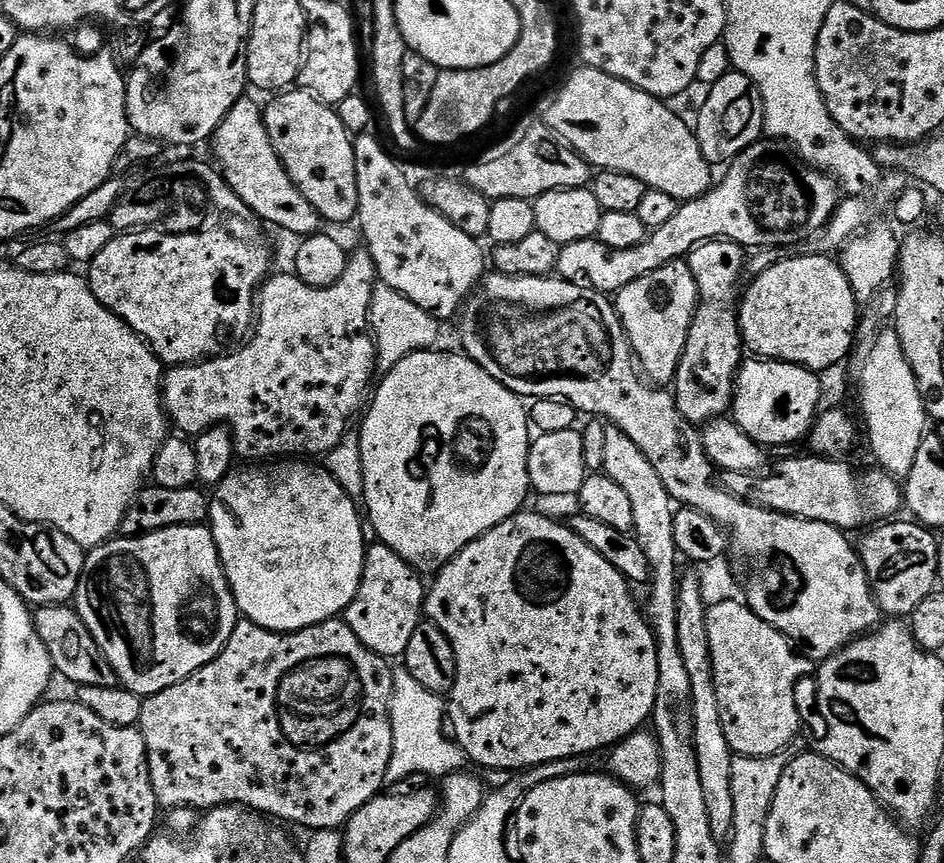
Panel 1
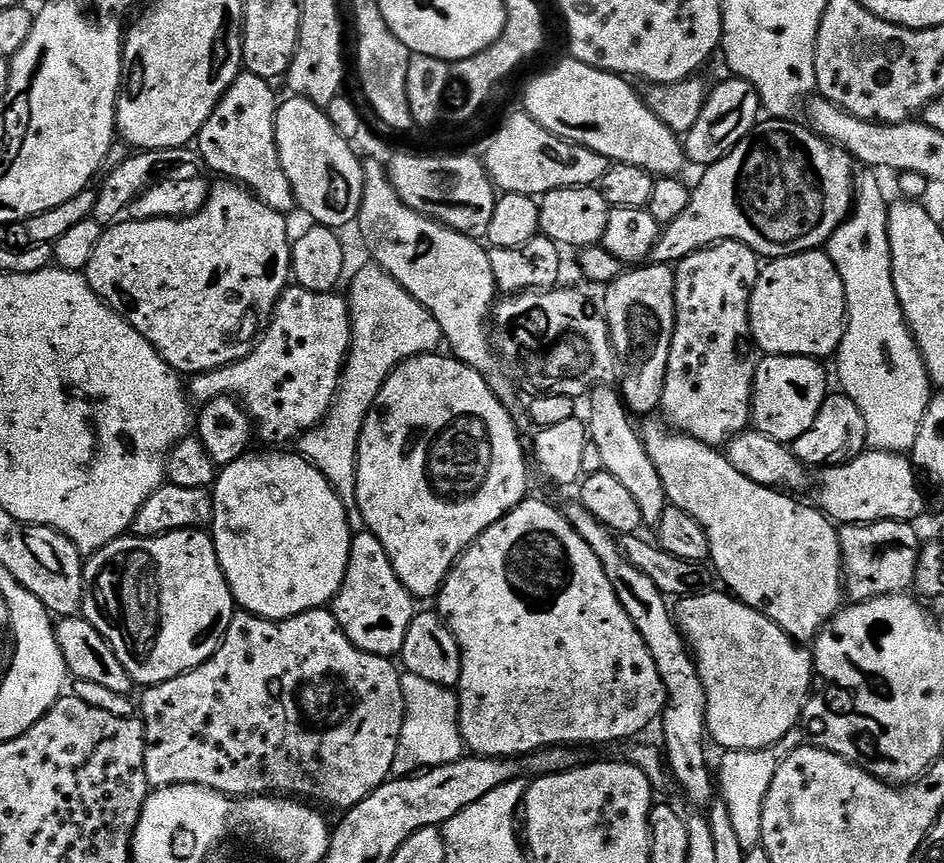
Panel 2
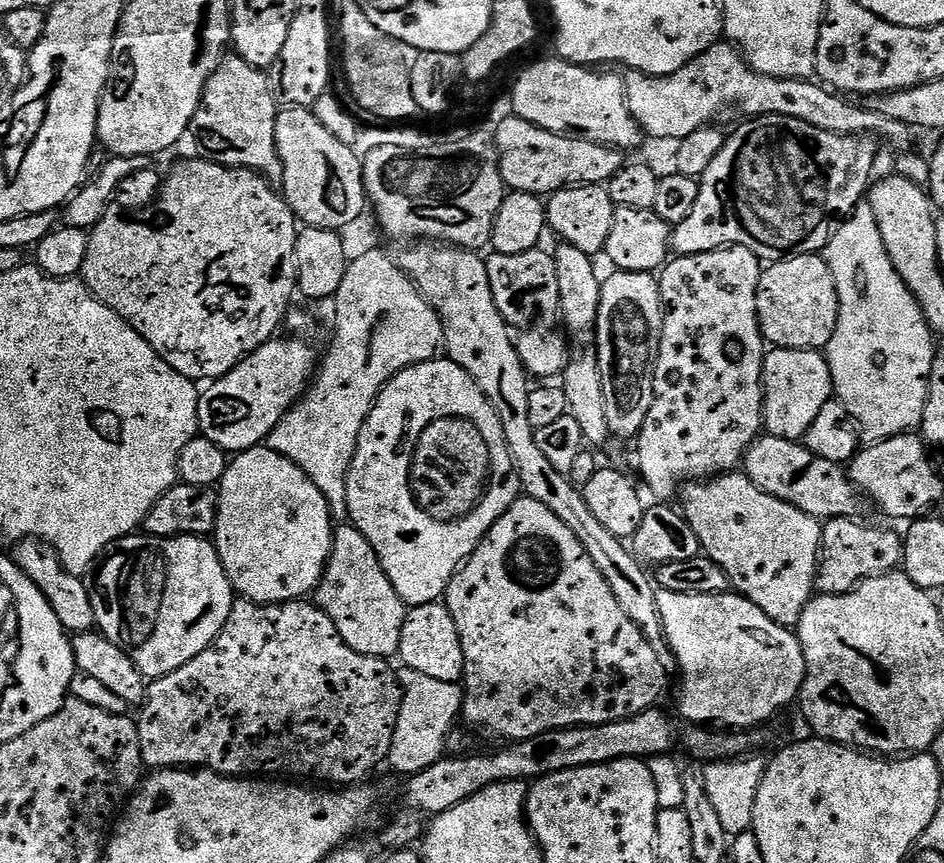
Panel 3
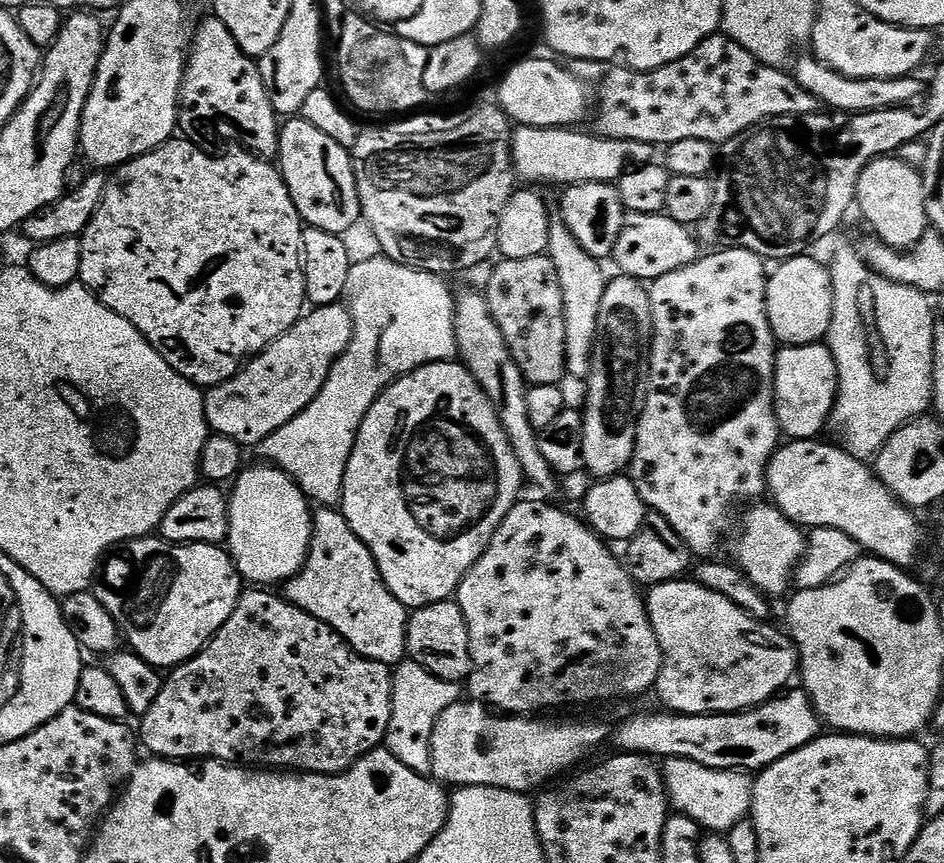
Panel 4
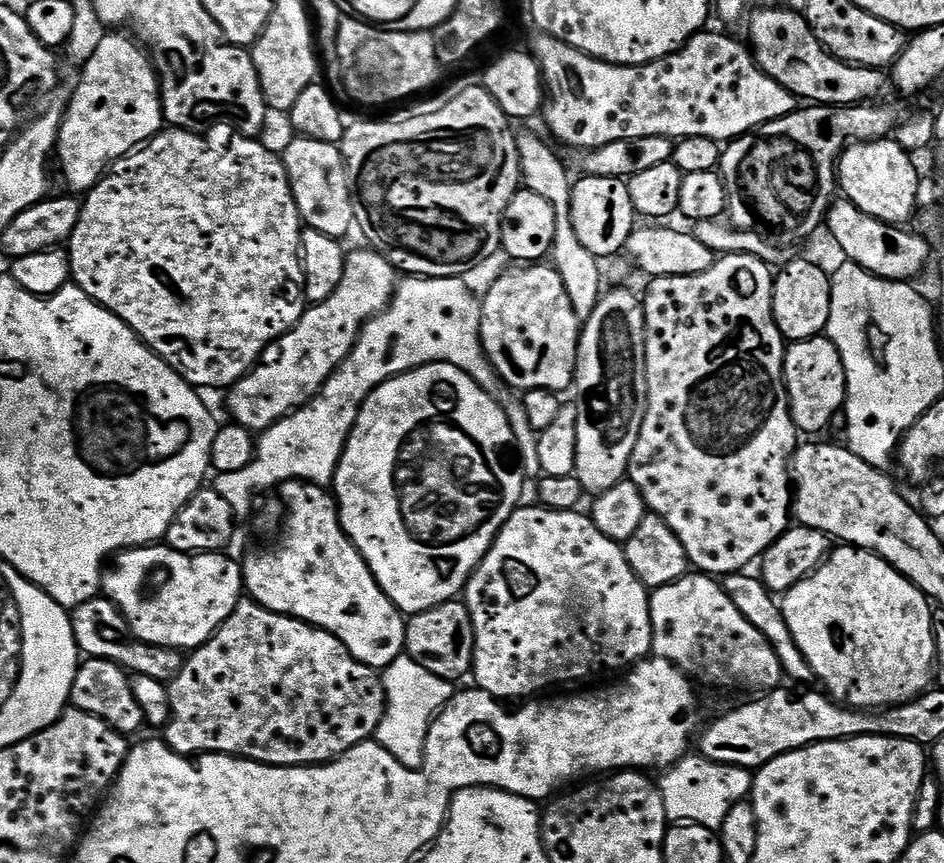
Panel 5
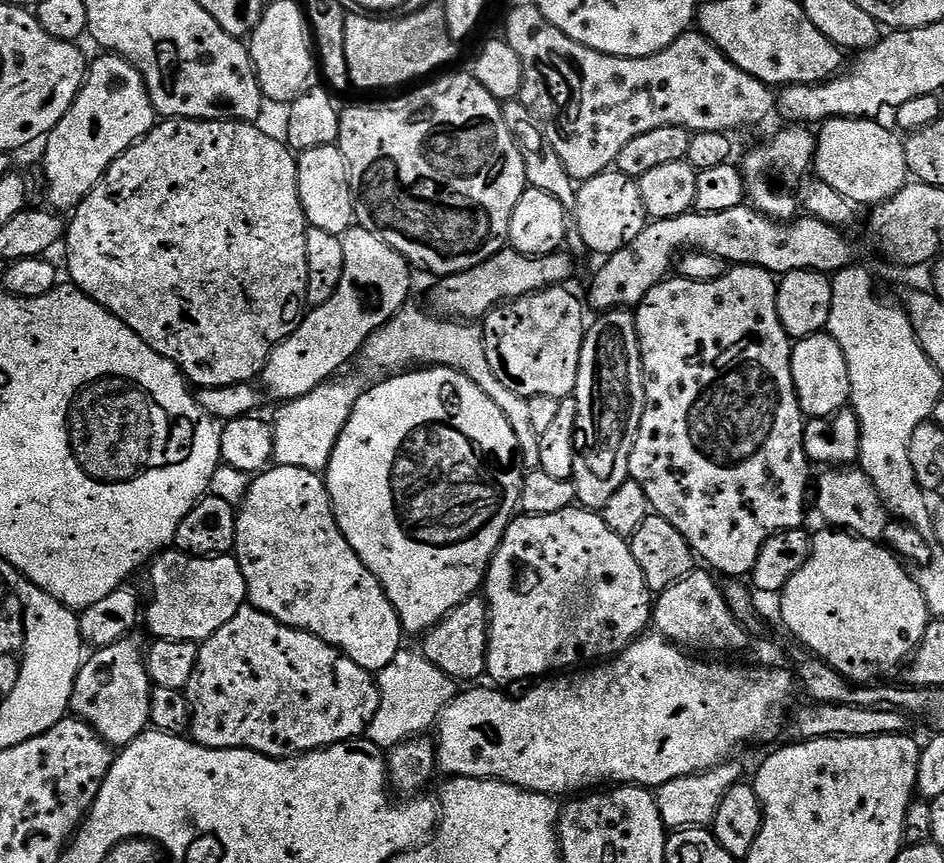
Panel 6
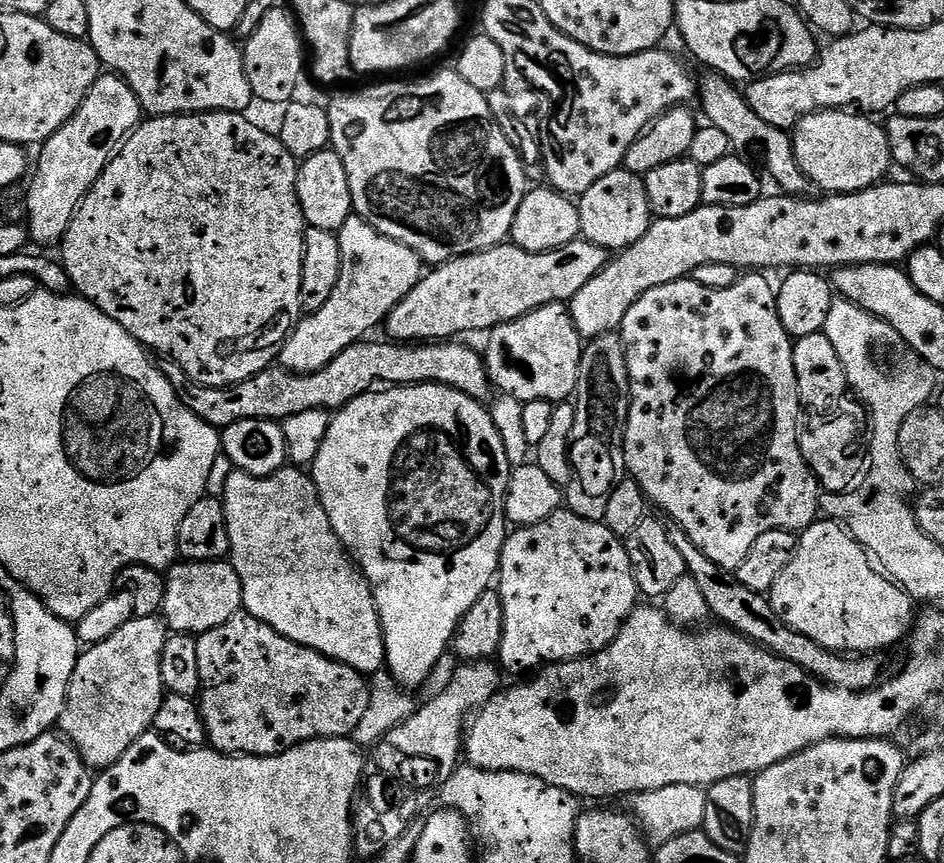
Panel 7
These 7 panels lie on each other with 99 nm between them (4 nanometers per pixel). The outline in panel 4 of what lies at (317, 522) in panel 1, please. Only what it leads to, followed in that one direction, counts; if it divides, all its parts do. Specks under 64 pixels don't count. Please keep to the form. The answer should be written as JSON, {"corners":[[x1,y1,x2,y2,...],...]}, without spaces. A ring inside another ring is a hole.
{"corners":[[267,462,257,463,257,468,245,467,236,477,230,488,228,496,228,509,230,510,230,526,226,551,236,564,236,571,249,585,277,586,294,579,302,570,312,545,312,517,313,505,294,480]]}

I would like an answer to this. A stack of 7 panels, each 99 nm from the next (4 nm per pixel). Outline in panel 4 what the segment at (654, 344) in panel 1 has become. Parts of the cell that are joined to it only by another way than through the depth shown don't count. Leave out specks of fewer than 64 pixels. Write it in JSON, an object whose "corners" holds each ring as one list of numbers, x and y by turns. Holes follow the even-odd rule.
{"corners":[[617,275,609,279,606,286,606,294,602,294,602,310,598,310,598,334,596,335,596,349,592,352,592,372,586,377,588,384,588,405,582,408,584,413,584,463,583,467,593,478,607,478,609,476,621,475,631,465,632,455,636,449,638,438,638,422,644,409,644,403,648,397,648,359,652,353,652,311,650,310,650,298,648,288,641,281,631,280,629,276]]}

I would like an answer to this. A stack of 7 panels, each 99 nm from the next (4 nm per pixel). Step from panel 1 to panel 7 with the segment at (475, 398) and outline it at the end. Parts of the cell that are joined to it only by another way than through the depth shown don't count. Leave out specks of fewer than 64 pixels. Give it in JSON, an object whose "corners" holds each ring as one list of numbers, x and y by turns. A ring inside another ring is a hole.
{"corners":[[409,384,407,386,388,386,383,390,373,390,362,394,358,398,354,398,349,404,339,409,328,421,326,438,322,438,316,460,310,466,310,475,314,483,316,483,320,501,326,510,326,518,330,518,330,526,334,530,334,534,338,534,338,538,344,543,348,555,356,561,357,568,364,573,365,578,370,582,372,593,374,594,374,602,378,606,378,614,380,615,382,630,384,631,384,658,386,668,404,688,416,690,416,687,435,670,436,663,444,656,444,651,446,653,449,651,452,639,456,636,456,627,460,625,460,619,467,614,470,606,474,606,474,602,478,602,478,598,482,598,482,594,486,589,493,587,494,581,497,579,500,571,500,552,504,549,504,541,510,531,504,514,504,503,506,502,506,494,508,493,508,483,512,481,513,467,514,465,506,458,506,449,502,446,502,438,498,438,498,430,492,421,491,411,481,401,470,398,466,394,445,384]]}

